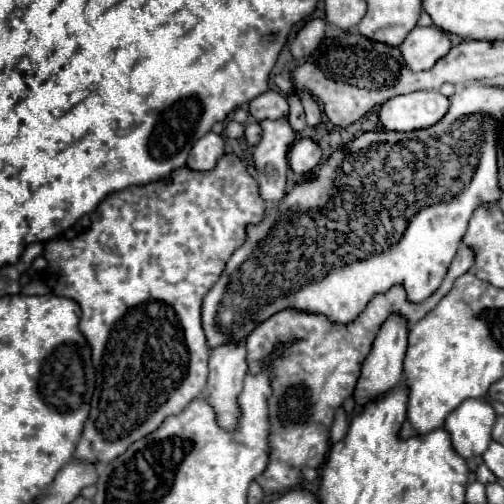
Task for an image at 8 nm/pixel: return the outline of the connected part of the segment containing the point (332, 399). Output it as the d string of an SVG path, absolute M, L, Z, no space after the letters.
M461 244L445 280L443 280L443 284L439 286L439 290L433 296L429 296L421 304L407 302L405 290L401 290L401 286L393 286L393 290L389 290L385 294L377 294L377 298L373 298L373 302L369 302L369 306L353 322L349 322L349 326L333 326L327 318L321 318L319 314L313 316L313 314L297 314L297 310L283 310L281 314L275 314L273 318L269 318L269 322L263 322L261 326L257 326L249 334L249 338L245 342L249 374L259 374L263 370L269 370L271 376L273 376L271 396L267 400L269 402L269 438L267 438L267 442L269 442L269 464L263 470L263 474L259 474L255 478L265 494L299 488L303 484L303 474L301 472L307 466L305 460L323 460L323 454L331 446L329 428L331 428L335 410L345 402L345 398L351 396L351 392L355 388L355 382L357 382L357 376L359 376L359 370L361 370L361 362L369 354L371 344L373 344L379 328L383 326L383 322L389 316L397 314L397 316L403 316L409 322L409 326L413 326L419 318L423 318L451 290L455 278L465 274L471 266L473 266L473 250L469 250L465 244Z

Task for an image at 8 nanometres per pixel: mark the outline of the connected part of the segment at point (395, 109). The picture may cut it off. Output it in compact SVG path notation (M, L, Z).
M417 90L393 96L381 106L379 120L385 130L409 132L439 122L449 108L449 98L437 90Z

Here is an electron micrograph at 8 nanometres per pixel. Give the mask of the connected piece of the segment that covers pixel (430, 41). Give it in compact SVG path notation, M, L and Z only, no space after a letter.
M415 26L401 44L401 54L413 72L429 70L451 50L451 38L437 26Z

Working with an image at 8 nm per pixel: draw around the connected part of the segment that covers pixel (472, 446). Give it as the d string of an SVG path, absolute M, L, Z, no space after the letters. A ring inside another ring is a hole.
M469 398L445 420L453 450L461 458L481 456L491 442L495 412L483 398Z

